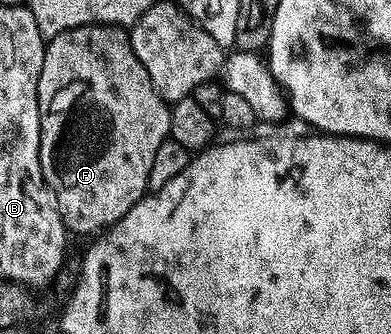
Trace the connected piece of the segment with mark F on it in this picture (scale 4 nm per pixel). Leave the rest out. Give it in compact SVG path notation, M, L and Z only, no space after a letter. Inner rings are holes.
M89 23L76 29L68 29L56 37L46 40L46 52L44 53L44 65L40 69L40 81L38 82L38 108L40 109L40 169L44 181L52 189L52 193L58 202L60 217L64 221L67 232L78 235L90 235L105 232L132 209L147 194L150 183L150 174L154 171L154 162L158 159L158 150L162 147L162 135L164 139L164 101L159 97L157 89L152 81L143 72L140 65L140 57L130 44L130 32L124 27L113 27L111 23Z

